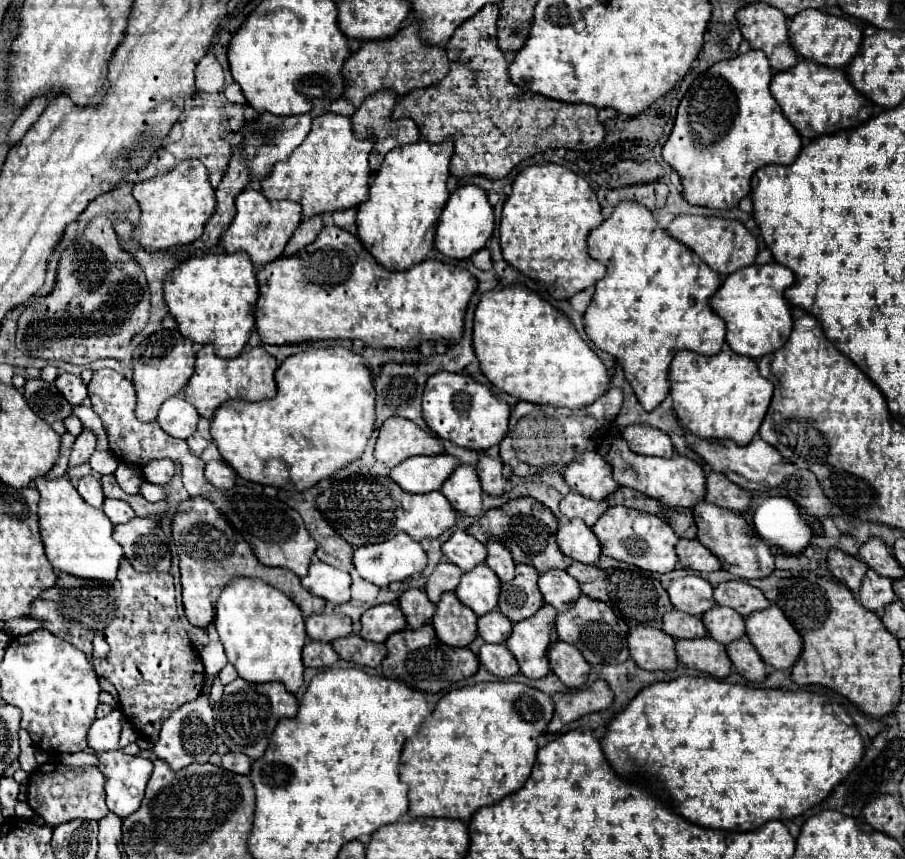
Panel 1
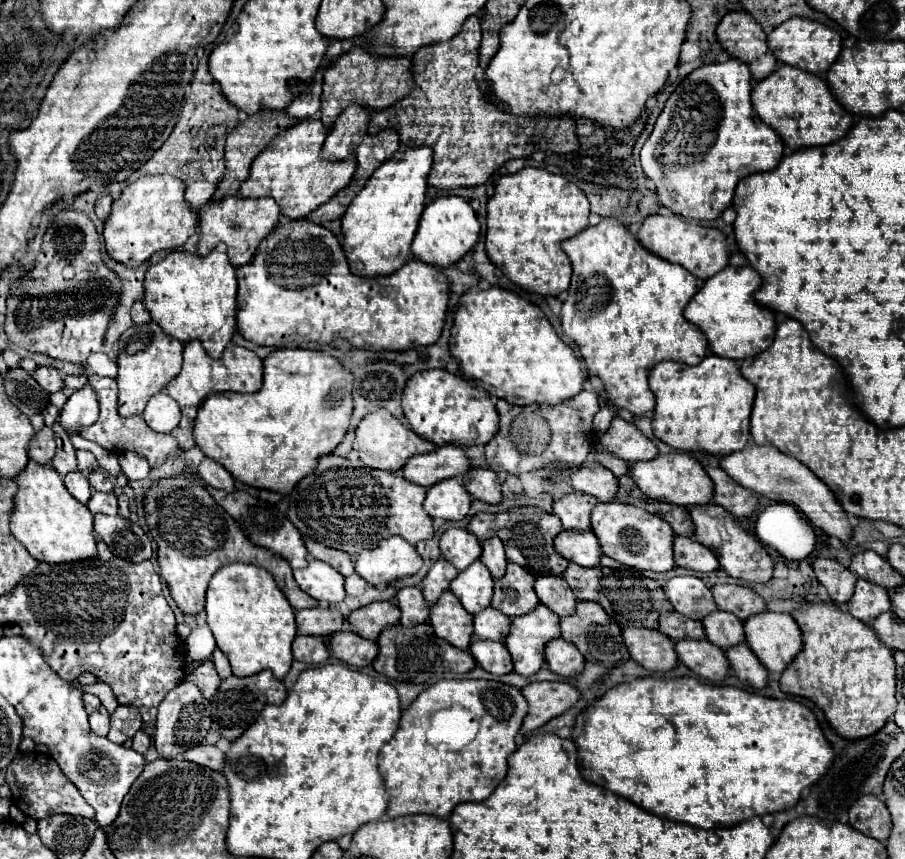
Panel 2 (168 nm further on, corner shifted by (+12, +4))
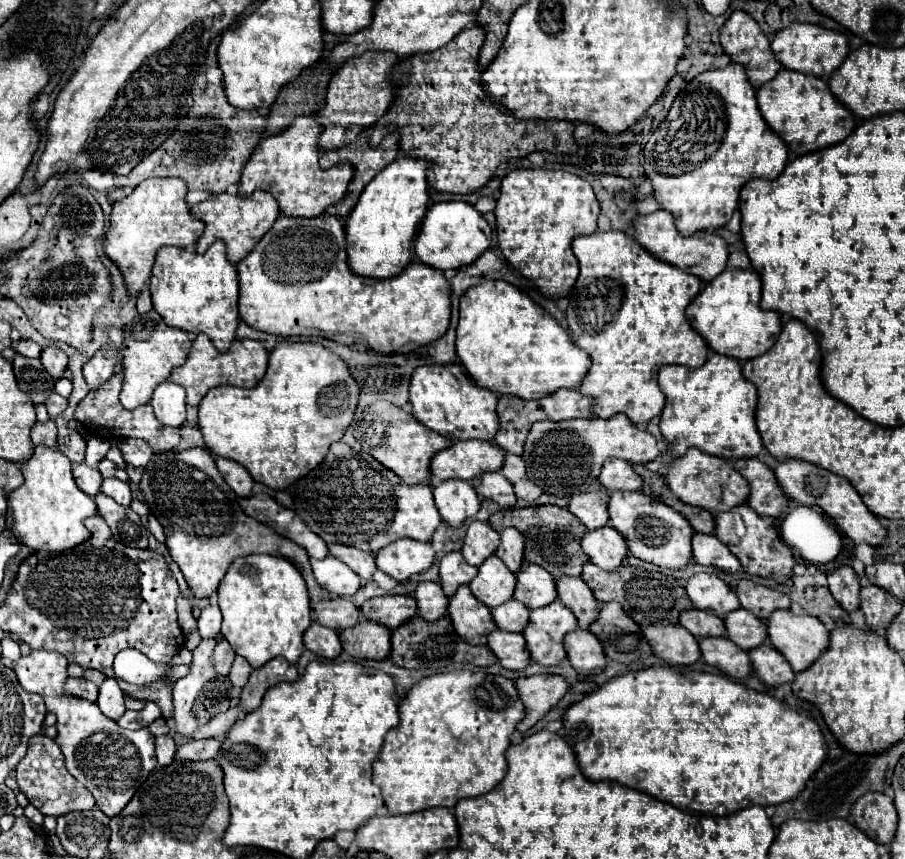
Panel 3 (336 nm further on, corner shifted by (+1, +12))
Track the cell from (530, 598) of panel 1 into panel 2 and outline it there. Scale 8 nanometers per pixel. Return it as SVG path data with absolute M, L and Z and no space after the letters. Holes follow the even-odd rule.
M508 562L506 576L494 582L494 596L490 606L510 618L528 614L538 606L538 596L532 586L534 576L522 566Z

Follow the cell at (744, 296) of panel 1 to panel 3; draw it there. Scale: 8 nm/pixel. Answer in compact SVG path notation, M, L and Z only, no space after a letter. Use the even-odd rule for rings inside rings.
M725 270L715 280L711 280L703 292L687 306L685 316L691 328L707 340L707 346L717 354L735 358L735 360L751 360L767 352L779 332L781 320L777 312L761 310L761 280L753 270Z

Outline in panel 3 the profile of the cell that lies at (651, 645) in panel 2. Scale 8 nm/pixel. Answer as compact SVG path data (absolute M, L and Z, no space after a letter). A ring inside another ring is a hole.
M649 624L647 628L643 628L643 634L651 644L653 654L663 658L669 664L689 666L689 664L695 664L701 656L697 638L689 634L683 626Z

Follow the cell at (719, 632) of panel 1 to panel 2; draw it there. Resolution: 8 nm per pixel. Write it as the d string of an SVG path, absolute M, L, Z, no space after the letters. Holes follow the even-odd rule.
M716 610L708 616L704 616L702 624L704 624L704 630L706 630L706 638L712 644L720 646L722 650L744 642L742 622L732 612L728 614L724 610Z

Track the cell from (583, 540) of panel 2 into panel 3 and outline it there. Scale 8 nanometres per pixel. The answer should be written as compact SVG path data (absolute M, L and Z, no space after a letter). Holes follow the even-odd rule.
M609 526L587 532L587 536L583 536L581 546L583 552L589 556L589 560L607 572L617 570L629 552L625 538Z

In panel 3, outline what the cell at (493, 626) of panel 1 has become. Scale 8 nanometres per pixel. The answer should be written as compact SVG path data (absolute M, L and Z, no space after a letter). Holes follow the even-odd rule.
M507 600L505 604L491 610L497 628L507 632L523 632L529 622L529 612L531 610L519 600Z

